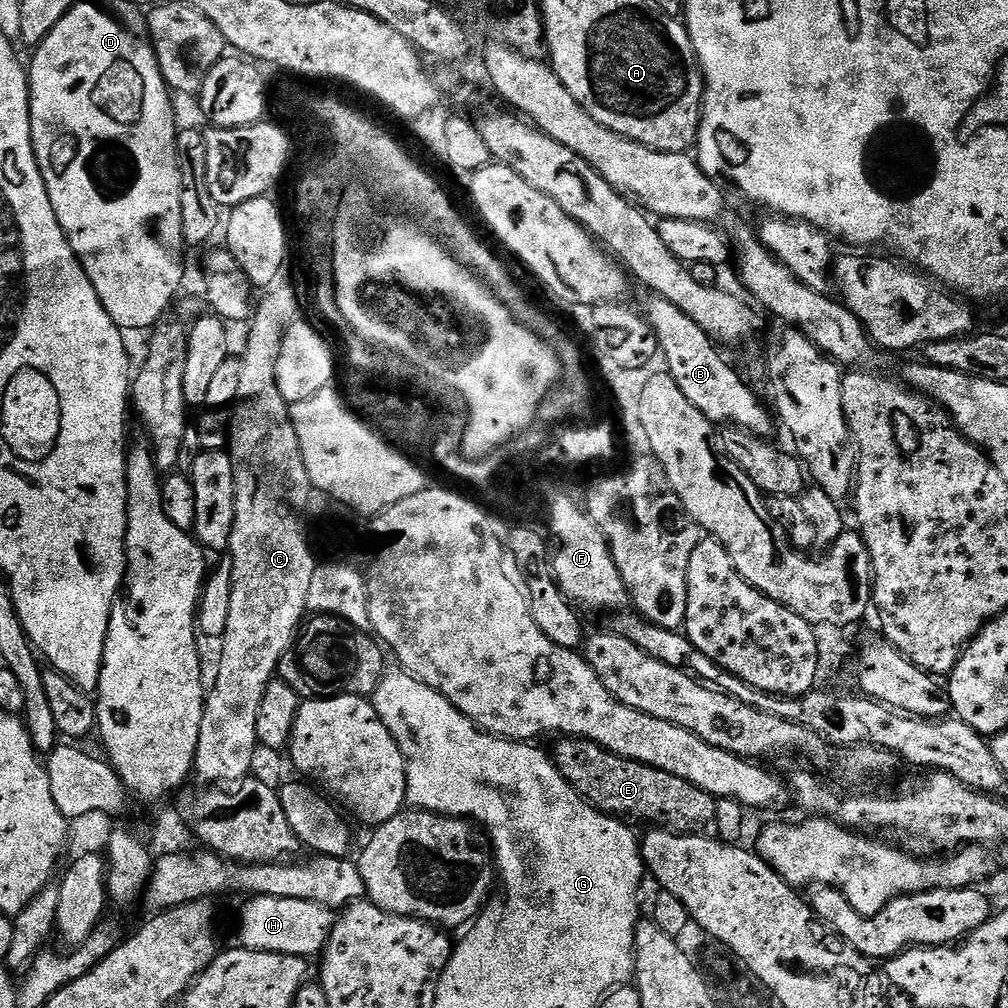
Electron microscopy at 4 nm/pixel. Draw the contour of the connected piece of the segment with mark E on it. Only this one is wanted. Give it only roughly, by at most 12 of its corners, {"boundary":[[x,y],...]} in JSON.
{"boundary":[[577,736],[550,755],[604,815],[681,836],[715,829],[717,797]]}

